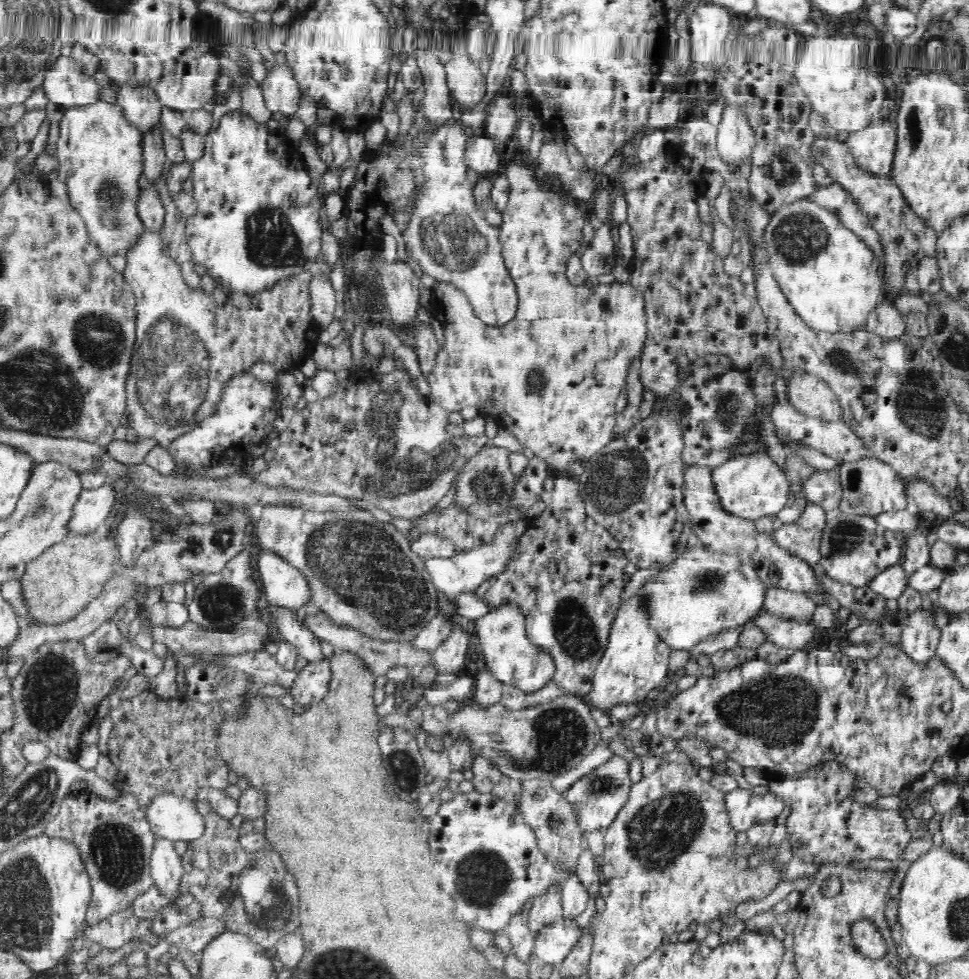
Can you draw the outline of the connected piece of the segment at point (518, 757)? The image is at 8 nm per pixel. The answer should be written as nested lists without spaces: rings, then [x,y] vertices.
[[[564,694],[552,702],[542,702],[517,711],[511,711],[501,702],[491,705],[481,705],[476,700],[469,700],[460,704],[456,711],[448,711],[443,706],[425,706],[421,712],[423,720],[416,731],[427,736],[444,737],[450,734],[453,740],[464,739],[468,741],[473,757],[479,756],[490,763],[492,768],[512,780],[542,779],[551,781],[568,772],[576,763],[579,763],[601,741],[600,728],[596,725],[590,714],[590,705],[573,695]]]

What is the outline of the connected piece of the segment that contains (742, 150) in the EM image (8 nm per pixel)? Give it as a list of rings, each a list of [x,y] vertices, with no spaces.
[[[725,105],[717,126],[717,155],[726,164],[737,167],[740,162],[752,156],[756,142],[755,132],[745,115],[736,108]]]

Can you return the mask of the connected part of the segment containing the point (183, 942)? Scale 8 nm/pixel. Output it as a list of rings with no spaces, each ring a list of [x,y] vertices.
[[[200,917],[175,928],[174,932],[170,931],[165,940],[183,953],[198,953],[224,931],[226,928],[222,921]]]

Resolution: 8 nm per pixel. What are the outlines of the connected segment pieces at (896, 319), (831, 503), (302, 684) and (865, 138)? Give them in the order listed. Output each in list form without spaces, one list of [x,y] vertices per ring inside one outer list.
[[[883,303],[868,314],[864,328],[882,339],[898,339],[905,334],[905,318],[894,305]]]
[[[816,471],[802,484],[802,492],[804,492],[807,502],[819,504],[826,511],[839,508],[840,472]]]
[[[328,658],[308,661],[302,670],[296,673],[296,678],[290,688],[290,693],[300,706],[313,706],[330,692],[332,668]]]
[[[871,122],[863,129],[850,132],[848,145],[858,168],[876,175],[888,175],[892,170],[897,133],[890,122]]]

